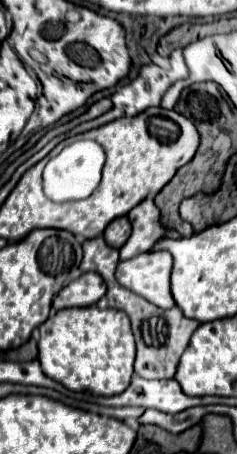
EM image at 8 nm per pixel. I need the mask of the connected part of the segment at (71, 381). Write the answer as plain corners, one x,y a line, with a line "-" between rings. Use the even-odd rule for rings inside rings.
90,305
58,311
40,325
38,351
42,371
70,391
116,395
128,387
134,375
136,341
128,315
118,309
98,309

